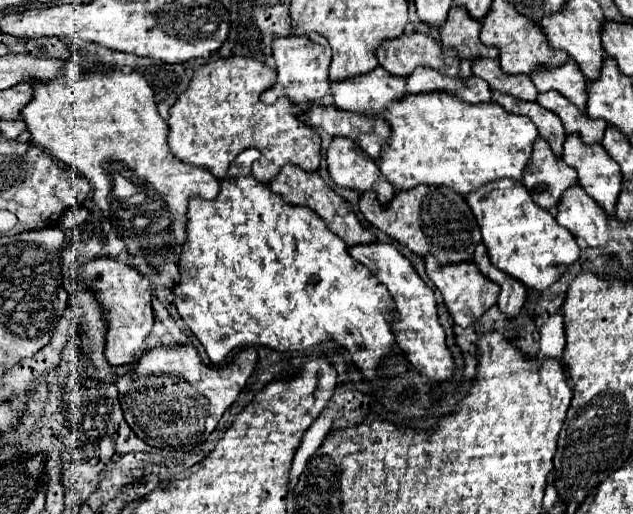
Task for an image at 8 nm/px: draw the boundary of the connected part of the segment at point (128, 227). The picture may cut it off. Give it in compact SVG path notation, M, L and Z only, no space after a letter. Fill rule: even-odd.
M81 40L69 42L71 58L63 66L63 76L49 82L31 80L33 100L21 110L21 118L35 146L71 164L95 186L93 202L123 236L129 254L143 254L171 286L179 278L177 256L185 240L187 202L195 196L215 198L219 180L207 168L185 164L171 154L167 146L169 128L157 112L151 86L139 72L123 72L101 62L85 72L79 52ZM117 168L137 186L131 196L113 194L111 176Z

